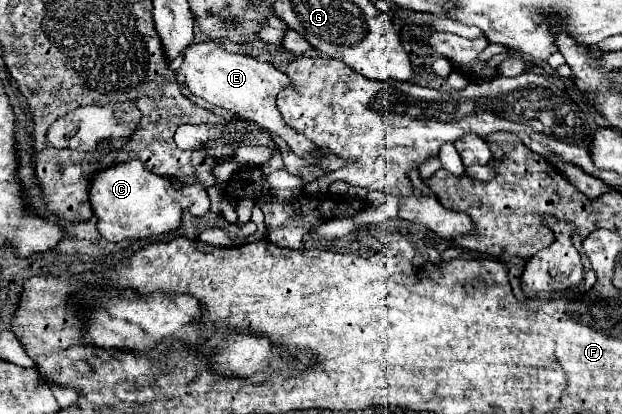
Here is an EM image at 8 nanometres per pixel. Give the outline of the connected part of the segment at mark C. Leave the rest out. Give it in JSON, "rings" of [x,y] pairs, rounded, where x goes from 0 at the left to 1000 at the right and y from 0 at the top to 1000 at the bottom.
{"rings":[[[223,386],[185,396],[150,425],[143,469],[150,512],[156,522],[156,556],[175,585],[278,565],[291,551],[297,507],[323,527],[336,512],[339,493],[333,459],[322,442],[291,449],[285,435],[272,435],[240,415]]]}

